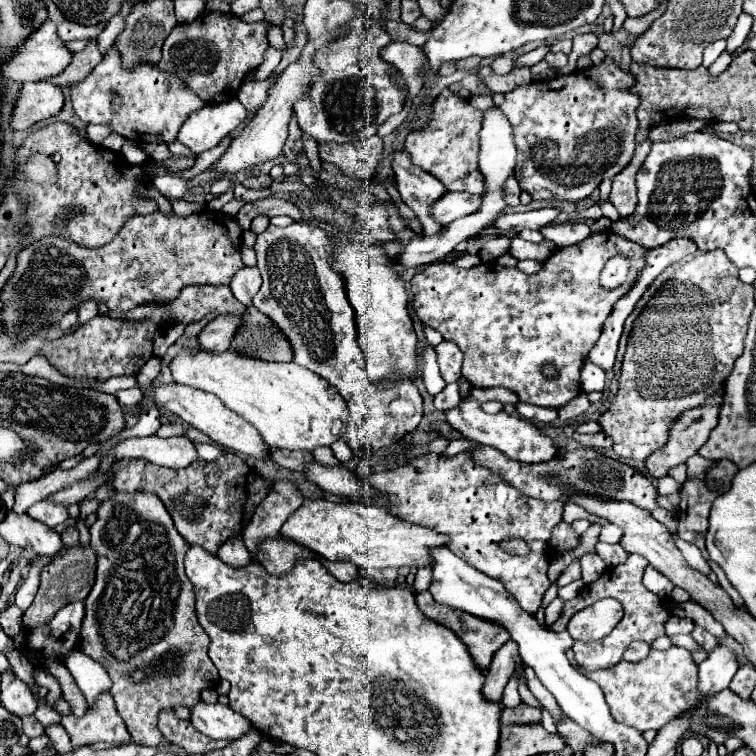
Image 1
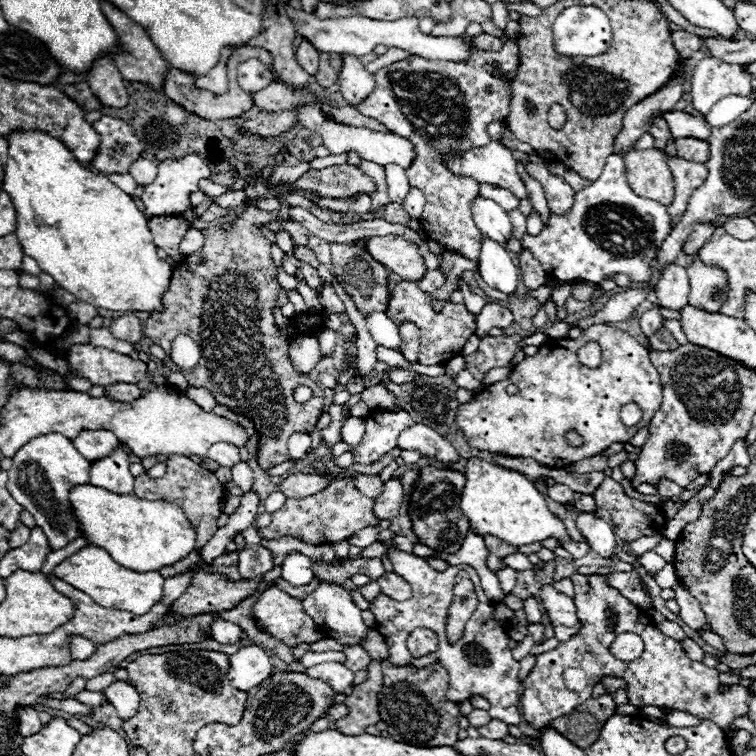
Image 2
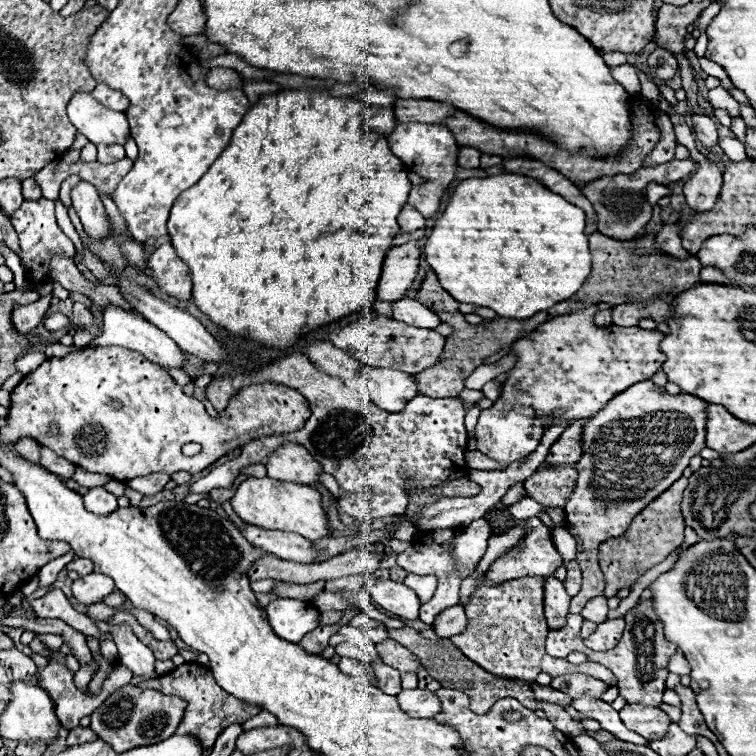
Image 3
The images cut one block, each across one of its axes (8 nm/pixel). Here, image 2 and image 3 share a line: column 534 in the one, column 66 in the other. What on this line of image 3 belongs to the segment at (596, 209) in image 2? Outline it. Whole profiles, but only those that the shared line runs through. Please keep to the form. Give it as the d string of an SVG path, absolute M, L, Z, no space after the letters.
M34 200L34 202L22 202L22 206L10 216L18 238L20 238L20 264L26 272L26 278L30 282L30 286L38 286L46 280L50 280L50 270L48 270L48 260L52 260L52 256L60 254L60 256L68 256L72 258L76 254L76 248L72 244L72 240L60 230L60 226L56 224L56 216L54 216L54 200Z

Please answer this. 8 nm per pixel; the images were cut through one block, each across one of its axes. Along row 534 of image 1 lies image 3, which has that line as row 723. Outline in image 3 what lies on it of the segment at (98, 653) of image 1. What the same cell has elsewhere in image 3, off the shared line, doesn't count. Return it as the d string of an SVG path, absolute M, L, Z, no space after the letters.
M126 684L116 690L96 712L92 714L90 728L98 734L100 740L112 744L116 752L126 752L128 748L150 746L170 738L176 732L176 724L180 724L180 716L184 716L186 704L178 696L164 696L162 692L140 688L134 684Z

